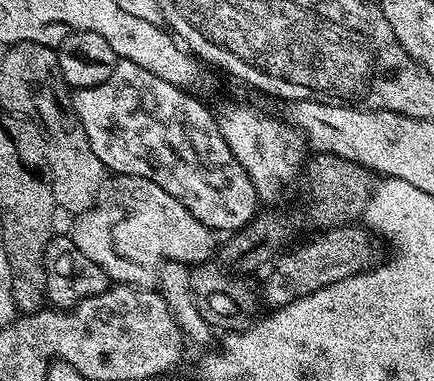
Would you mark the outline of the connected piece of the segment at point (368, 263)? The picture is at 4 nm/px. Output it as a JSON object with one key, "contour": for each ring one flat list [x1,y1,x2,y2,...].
{"contour":[[360,223,343,225,337,229,325,229,316,236,320,237,314,238,309,245,300,245,297,249,289,248,271,266,272,274,264,281,264,293,262,289,263,304,265,301,268,307,280,309,283,305,294,303,294,299,302,295,310,295,347,277,375,270,372,268,379,263,380,256,386,253,381,238]]}

